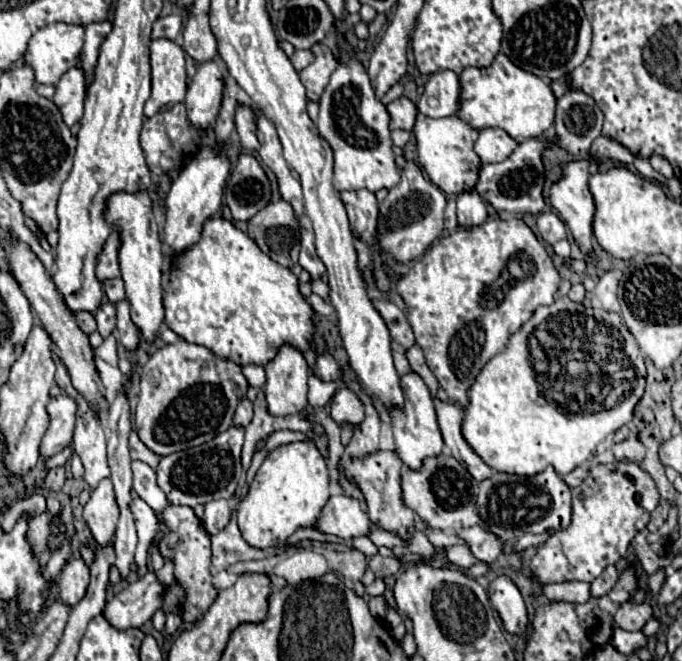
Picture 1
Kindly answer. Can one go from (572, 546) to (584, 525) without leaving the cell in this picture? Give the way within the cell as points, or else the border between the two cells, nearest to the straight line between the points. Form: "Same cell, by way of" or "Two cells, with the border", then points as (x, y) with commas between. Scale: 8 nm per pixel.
Same cell, by way of (577, 536)

